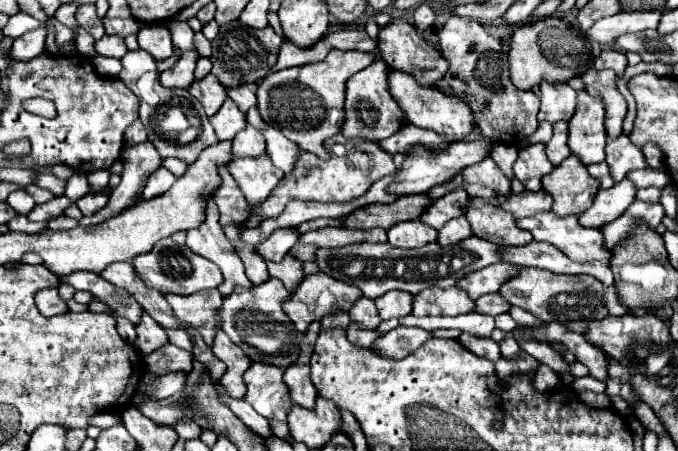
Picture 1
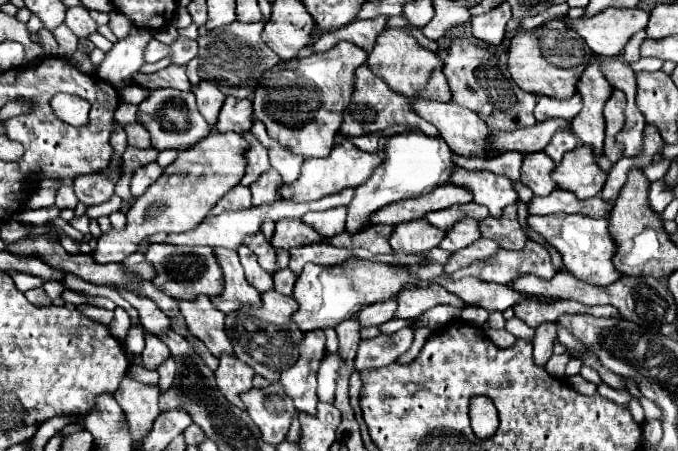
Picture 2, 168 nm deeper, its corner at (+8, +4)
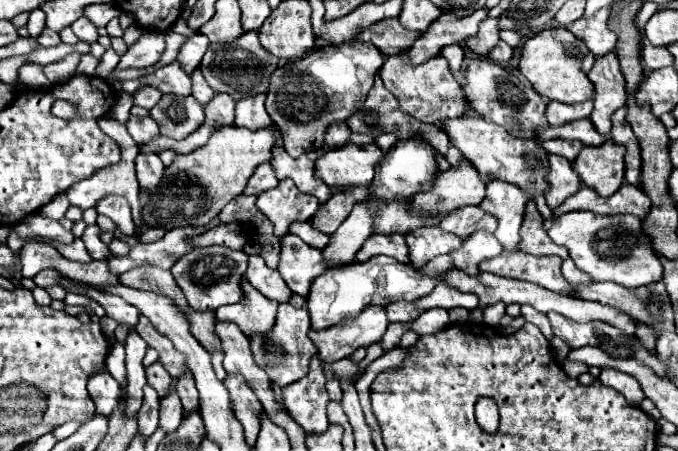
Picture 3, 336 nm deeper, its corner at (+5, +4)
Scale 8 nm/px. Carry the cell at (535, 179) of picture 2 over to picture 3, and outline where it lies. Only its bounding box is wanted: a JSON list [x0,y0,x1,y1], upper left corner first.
[544,155,582,207]

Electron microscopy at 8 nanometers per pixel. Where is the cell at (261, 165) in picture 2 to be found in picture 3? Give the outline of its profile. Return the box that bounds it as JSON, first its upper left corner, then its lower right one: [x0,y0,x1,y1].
[244,163,278,195]

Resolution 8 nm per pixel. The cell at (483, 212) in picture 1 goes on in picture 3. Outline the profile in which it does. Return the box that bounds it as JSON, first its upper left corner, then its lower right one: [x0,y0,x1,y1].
[518,201,568,259]

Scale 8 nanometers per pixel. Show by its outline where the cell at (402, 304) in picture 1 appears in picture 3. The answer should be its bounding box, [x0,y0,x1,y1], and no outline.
[308,307,388,363]

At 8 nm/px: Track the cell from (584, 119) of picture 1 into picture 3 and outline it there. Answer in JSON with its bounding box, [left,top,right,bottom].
[588,53,628,135]

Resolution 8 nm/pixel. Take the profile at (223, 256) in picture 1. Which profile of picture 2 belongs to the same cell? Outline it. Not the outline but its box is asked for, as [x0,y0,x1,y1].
[211,249,261,311]

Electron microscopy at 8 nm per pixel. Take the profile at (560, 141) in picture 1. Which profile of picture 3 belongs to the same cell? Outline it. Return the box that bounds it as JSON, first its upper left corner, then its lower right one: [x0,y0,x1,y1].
[542,139,584,161]

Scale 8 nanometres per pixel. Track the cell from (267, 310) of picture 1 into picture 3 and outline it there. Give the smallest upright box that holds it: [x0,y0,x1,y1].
[248,303,316,387]

